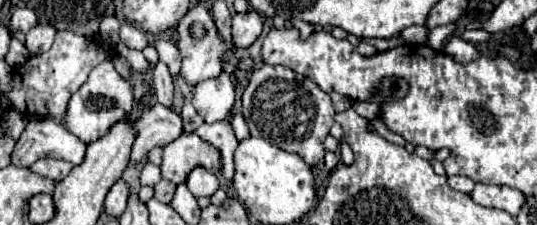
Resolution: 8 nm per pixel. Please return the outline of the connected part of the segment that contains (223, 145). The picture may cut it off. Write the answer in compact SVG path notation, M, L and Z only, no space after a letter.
M221 120L217 124L203 124L197 128L197 134L221 150L221 154L223 154L221 174L225 176L225 180L233 182L233 148L237 148L237 138L233 134L231 124L225 120Z

